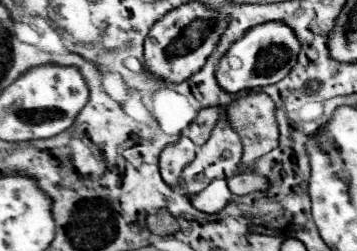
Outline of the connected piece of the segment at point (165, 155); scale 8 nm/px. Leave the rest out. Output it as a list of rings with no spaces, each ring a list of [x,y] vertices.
[[[180,137],[175,143],[169,143],[163,149],[159,159],[159,169],[162,179],[172,188],[179,185],[180,174],[187,165],[195,159],[195,143],[187,137]]]

